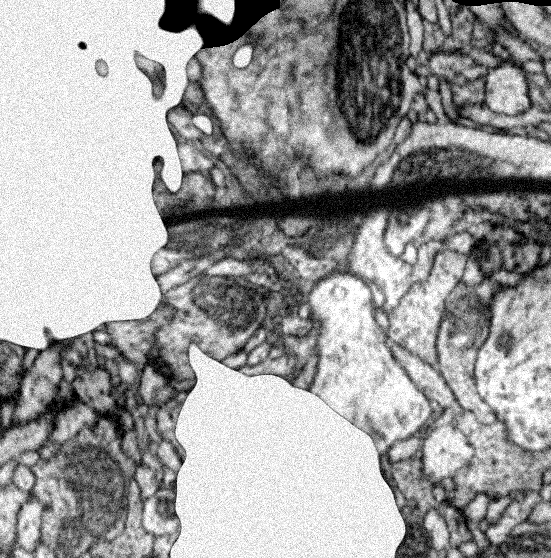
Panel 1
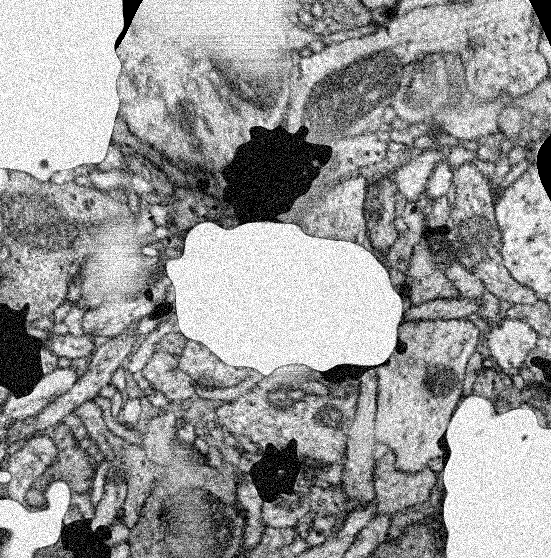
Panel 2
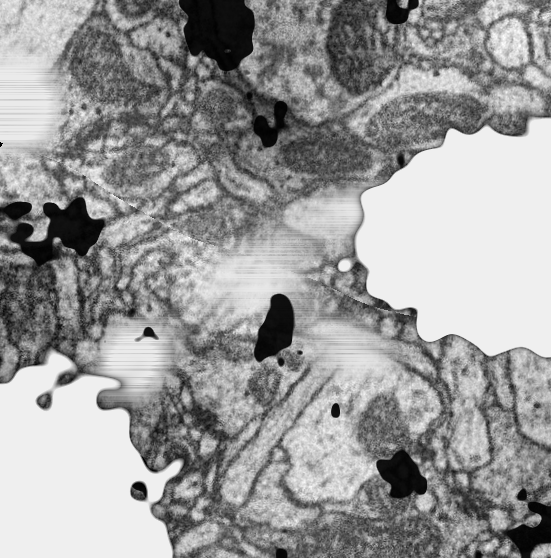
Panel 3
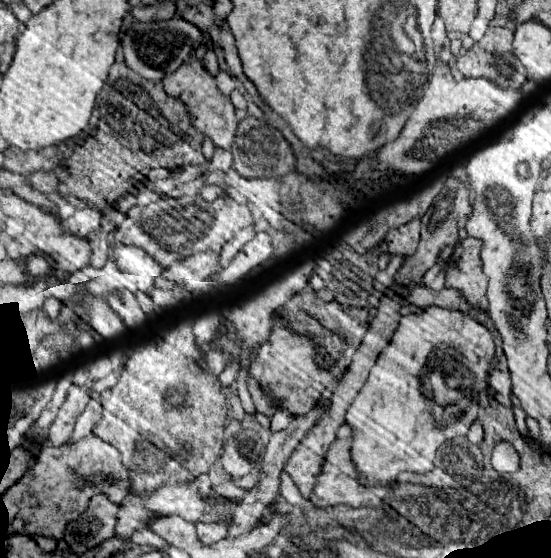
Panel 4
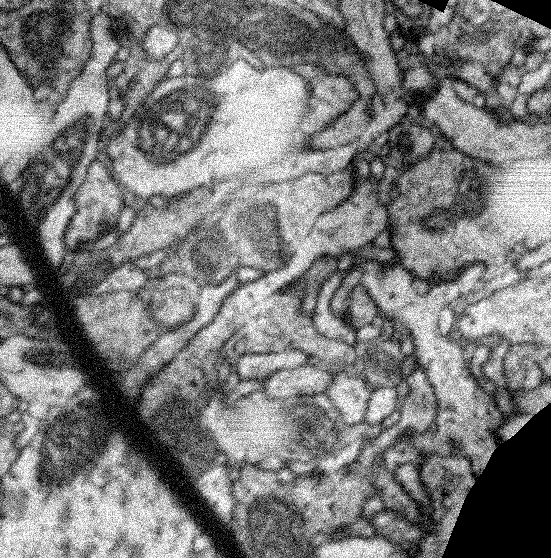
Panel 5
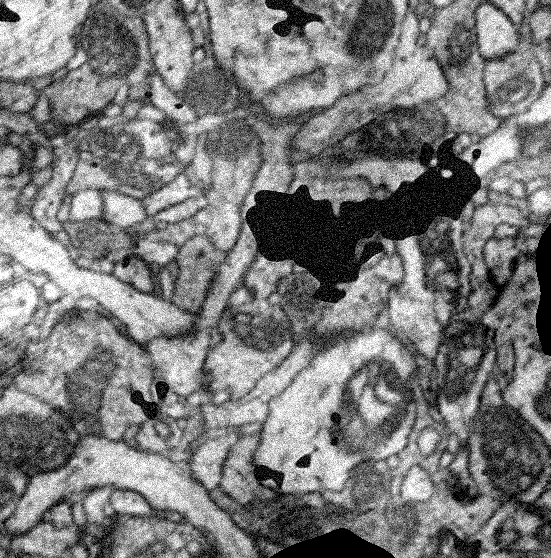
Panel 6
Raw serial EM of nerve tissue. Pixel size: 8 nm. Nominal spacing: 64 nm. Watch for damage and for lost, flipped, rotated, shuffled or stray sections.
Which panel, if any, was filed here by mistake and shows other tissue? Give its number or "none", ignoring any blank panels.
none

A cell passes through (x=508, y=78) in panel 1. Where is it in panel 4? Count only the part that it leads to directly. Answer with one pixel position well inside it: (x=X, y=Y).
(x=535, y=46)

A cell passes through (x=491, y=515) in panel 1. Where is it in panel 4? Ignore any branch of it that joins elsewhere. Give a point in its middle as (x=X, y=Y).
(x=504, y=180)

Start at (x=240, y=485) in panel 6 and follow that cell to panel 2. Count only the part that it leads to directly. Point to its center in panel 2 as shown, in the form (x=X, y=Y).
(x=396, y=490)

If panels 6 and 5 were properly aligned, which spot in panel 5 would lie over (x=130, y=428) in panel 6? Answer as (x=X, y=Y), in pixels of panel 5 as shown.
(x=438, y=157)

